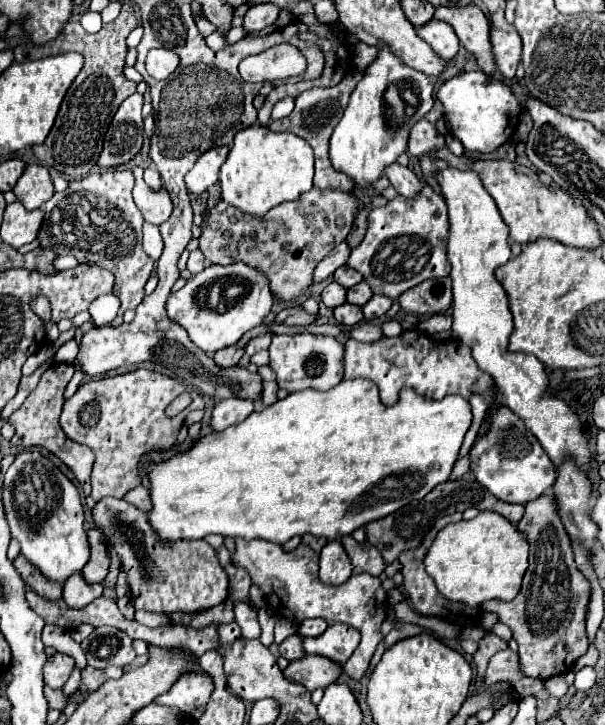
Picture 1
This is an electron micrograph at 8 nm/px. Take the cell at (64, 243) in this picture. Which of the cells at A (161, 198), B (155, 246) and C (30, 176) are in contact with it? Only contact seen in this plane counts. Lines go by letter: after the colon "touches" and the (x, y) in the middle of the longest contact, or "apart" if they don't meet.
A: touches (133, 197)
B: touches (142, 246)
C: touches (47, 200)

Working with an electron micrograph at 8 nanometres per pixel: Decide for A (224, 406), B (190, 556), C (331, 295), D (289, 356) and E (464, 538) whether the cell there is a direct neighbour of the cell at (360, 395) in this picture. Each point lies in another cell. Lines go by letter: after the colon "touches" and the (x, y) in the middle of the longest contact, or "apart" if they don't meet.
A: touches (235, 423)
B: touches (167, 540)
C: apart
D: touches (316, 388)
E: apart

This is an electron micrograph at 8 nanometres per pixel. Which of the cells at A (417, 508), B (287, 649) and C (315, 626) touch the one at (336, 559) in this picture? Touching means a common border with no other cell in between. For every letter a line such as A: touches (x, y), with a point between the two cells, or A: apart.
A: apart
B: apart
C: apart

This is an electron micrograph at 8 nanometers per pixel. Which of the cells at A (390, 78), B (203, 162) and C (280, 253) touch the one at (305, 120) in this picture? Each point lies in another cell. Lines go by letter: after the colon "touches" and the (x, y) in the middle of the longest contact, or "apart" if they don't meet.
A: touches (332, 132)
B: apart
C: touches (332, 189)

